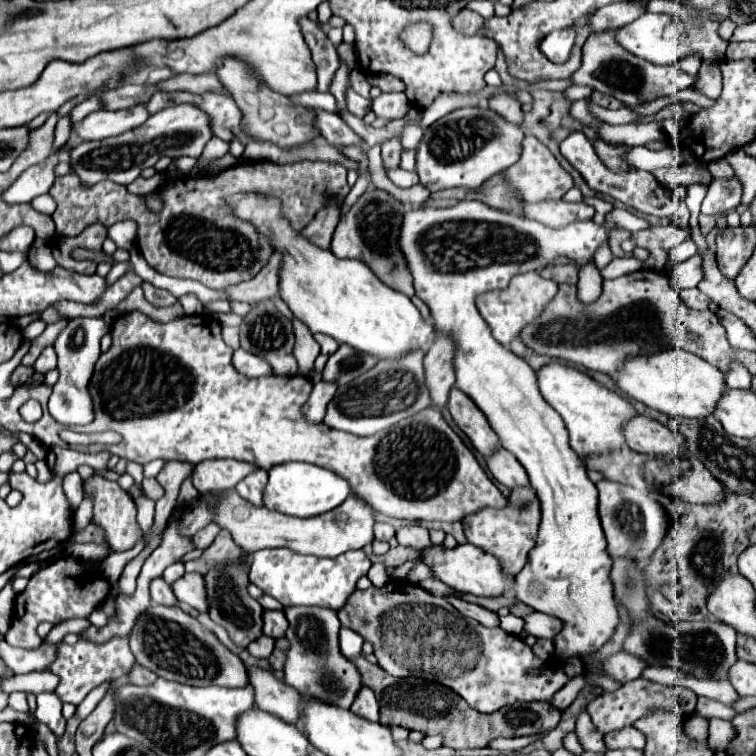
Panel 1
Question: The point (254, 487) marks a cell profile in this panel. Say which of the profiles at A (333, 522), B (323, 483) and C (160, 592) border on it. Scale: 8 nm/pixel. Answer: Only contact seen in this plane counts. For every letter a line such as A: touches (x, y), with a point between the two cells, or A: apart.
A: touches (247, 500)
B: touches (264, 488)
C: apart

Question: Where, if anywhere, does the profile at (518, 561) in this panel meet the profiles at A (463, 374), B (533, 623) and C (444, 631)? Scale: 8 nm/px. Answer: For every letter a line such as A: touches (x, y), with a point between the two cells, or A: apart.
A: touches (538, 527)
B: apart
C: apart

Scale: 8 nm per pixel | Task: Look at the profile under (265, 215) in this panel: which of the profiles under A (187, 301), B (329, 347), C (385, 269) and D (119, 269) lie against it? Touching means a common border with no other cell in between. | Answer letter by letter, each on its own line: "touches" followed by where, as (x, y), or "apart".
A: apart
B: touches (327, 337)
C: touches (371, 272)
D: apart

